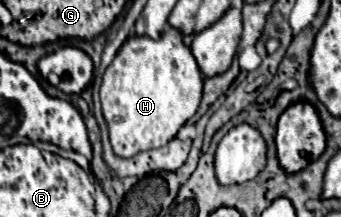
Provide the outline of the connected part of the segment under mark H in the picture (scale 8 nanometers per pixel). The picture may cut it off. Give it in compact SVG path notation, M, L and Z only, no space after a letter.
M168 27L156 41L136 35L128 37L108 65L100 89L112 151L128 159L174 139L178 129L198 111L202 81L196 59L190 47L184 45L180 31Z

